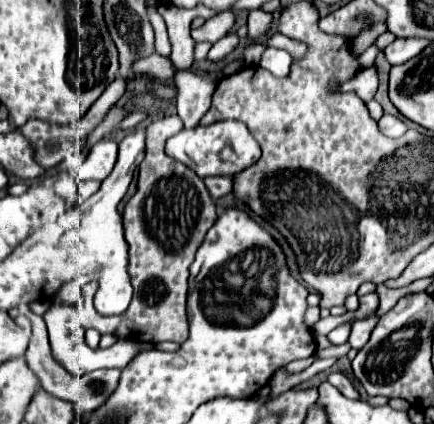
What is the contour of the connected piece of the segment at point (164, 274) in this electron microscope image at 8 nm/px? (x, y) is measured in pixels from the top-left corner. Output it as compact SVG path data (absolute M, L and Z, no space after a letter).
M177 115L161 117L147 127L145 139L145 159L139 165L137 193L127 201L123 211L125 241L129 245L129 273L133 281L133 301L129 309L117 317L103 317L93 307L93 295L97 285L85 285L83 297L85 305L79 311L81 325L93 327L101 335L111 333L121 339L161 343L175 341L183 343L189 337L189 325L185 315L187 299L187 273L195 261L195 253L217 219L215 203L201 177L181 161L165 153L167 137L179 133L183 123Z

